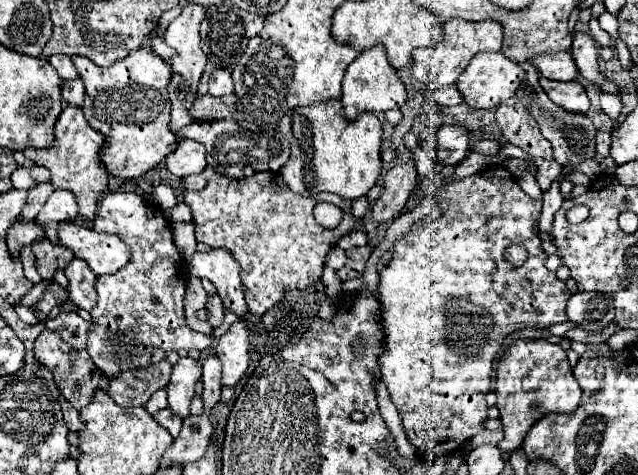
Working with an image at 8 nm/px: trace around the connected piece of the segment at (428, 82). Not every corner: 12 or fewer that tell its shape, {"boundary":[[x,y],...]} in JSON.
{"boundary":[[445,20],[443,42],[413,52],[427,90],[453,84],[477,52],[497,52],[501,24]]}

